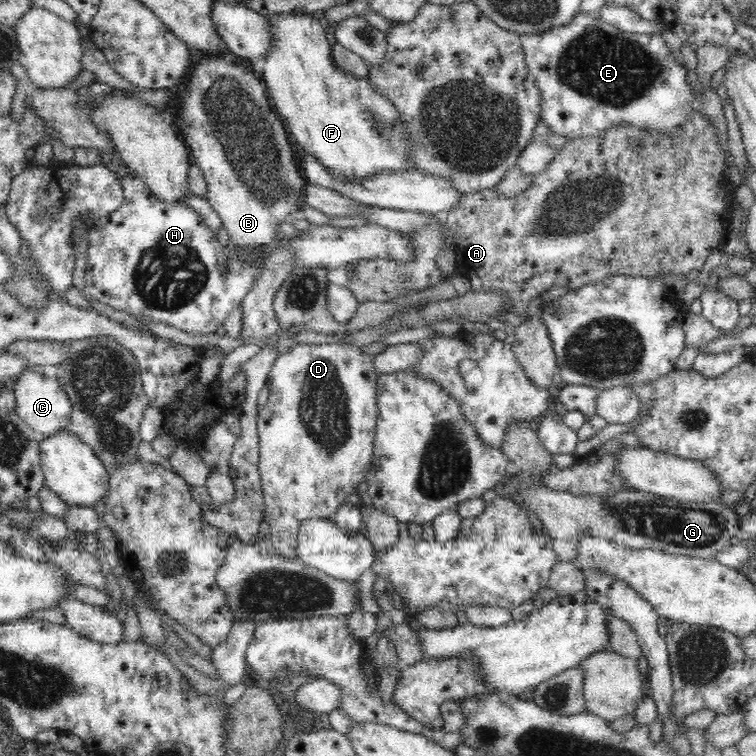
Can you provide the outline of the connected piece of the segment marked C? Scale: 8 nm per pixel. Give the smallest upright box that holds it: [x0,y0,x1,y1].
[12,368,72,436]

